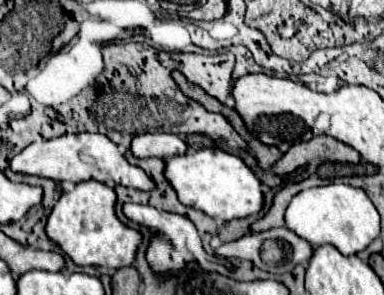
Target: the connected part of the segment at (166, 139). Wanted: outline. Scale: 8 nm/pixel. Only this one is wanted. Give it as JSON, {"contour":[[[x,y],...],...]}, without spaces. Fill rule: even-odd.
{"contour":[[[142,133],[132,139],[130,151],[138,159],[146,157],[174,157],[186,151],[186,143],[180,135],[172,133]]]}

